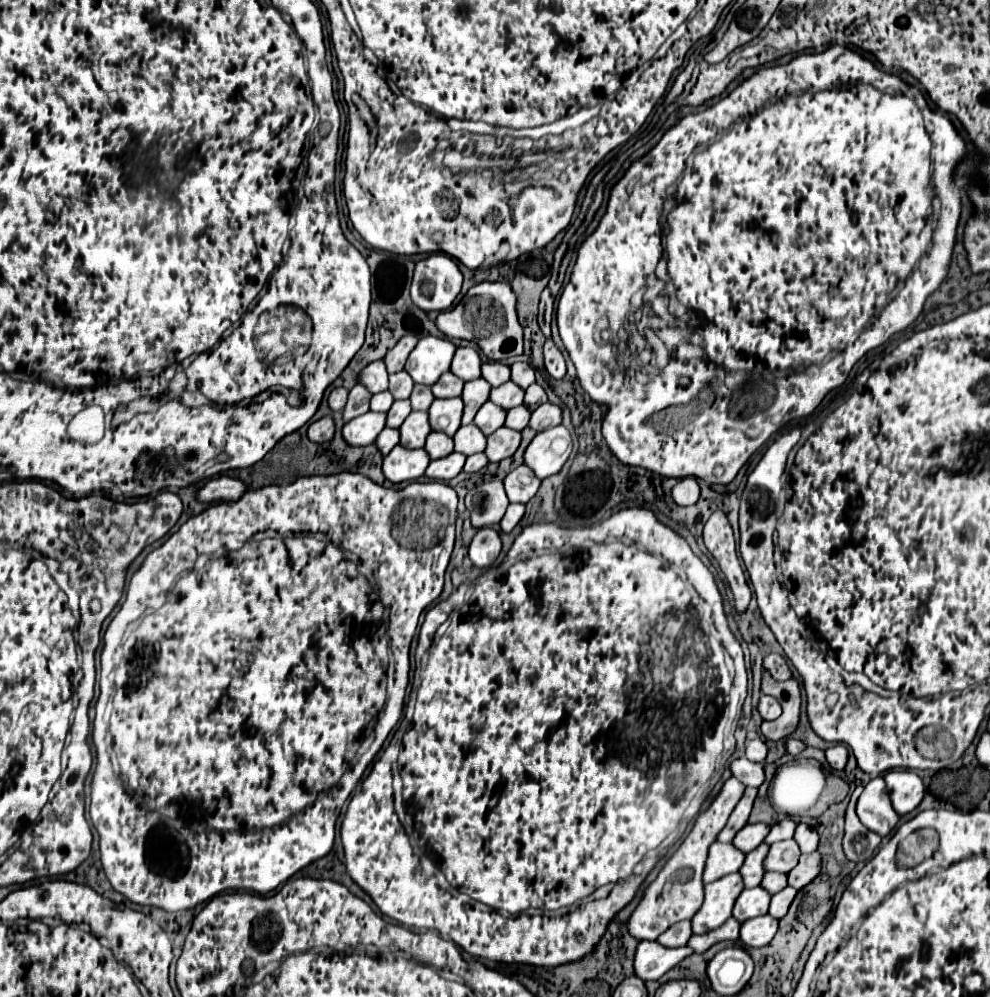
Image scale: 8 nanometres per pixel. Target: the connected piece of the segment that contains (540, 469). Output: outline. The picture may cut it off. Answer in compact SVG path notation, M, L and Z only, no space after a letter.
M564 425L540 431L524 453L524 461L540 479L546 479L562 469L572 453L572 435Z

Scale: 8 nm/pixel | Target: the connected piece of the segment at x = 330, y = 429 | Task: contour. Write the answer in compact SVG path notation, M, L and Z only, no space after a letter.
M322 417L308 427L308 439L314 443L324 443L334 437L334 421L332 417Z

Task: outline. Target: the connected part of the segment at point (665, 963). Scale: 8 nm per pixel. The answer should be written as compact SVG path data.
M640 941L634 959L634 969L640 979L656 981L692 953L694 951L690 947L670 949L670 947L662 947L658 941Z

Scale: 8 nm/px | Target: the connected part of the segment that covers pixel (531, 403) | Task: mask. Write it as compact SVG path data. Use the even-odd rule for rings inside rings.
M534 383L534 385L530 385L530 387L526 389L524 405L526 405L528 409L536 409L536 407L540 407L540 405L546 403L546 401L548 401L548 395L546 395L546 391L544 391L538 383Z

